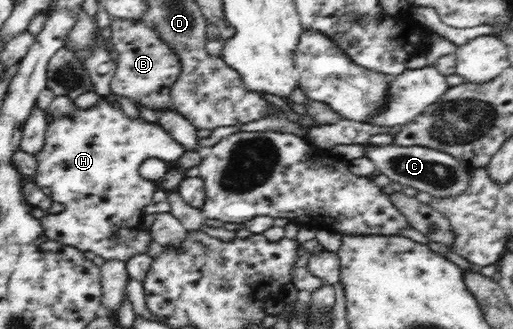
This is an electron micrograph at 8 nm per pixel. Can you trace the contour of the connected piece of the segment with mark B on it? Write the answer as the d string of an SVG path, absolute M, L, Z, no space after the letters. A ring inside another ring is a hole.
M111 19L111 42L118 54L115 76L110 82L111 92L127 96L135 106L151 108L155 112L175 110L170 97L171 85L178 79L181 63L176 52L158 37L156 31L141 20Z

